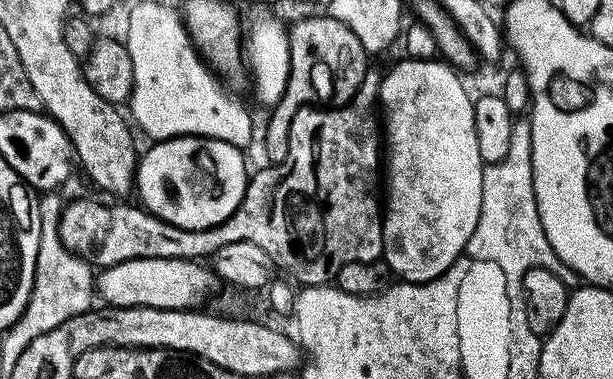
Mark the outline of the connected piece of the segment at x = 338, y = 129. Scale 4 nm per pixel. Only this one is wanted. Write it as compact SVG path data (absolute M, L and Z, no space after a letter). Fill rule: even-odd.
M370 68L364 74L362 84L356 90L356 94L352 99L343 104L333 105L331 108L317 108L315 105L309 104L302 107L294 116L294 120L290 124L290 132L288 133L288 151L284 159L275 164L265 165L265 170L260 170L251 175L248 180L248 187L242 196L242 204L238 204L238 208L231 216L222 224L211 226L205 230L191 230L190 228L178 228L174 224L170 224L166 220L162 220L158 216L149 214L147 210L139 205L133 206L103 206L100 202L91 202L88 198L80 198L77 202L72 202L63 207L60 212L60 239L64 241L65 246L77 254L80 258L91 262L93 267L103 268L106 266L117 266L126 260L134 260L135 258L187 258L189 260L204 260L211 257L218 248L222 248L222 244L238 244L239 242L249 242L250 244L258 244L258 248L262 248L262 252L266 252L270 256L270 260L281 270L285 270L289 274L289 279L297 278L300 284L304 286L322 286L331 283L335 279L337 272L342 268L342 264L350 264L351 262L378 262L381 261L384 252L384 219L382 217L382 134L378 129L378 99L380 96L380 84L382 81L381 71L376 68Z

